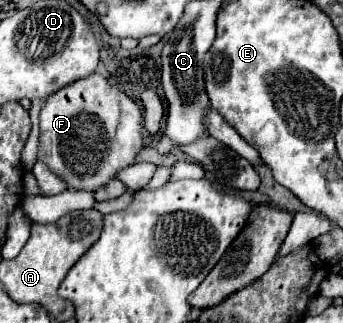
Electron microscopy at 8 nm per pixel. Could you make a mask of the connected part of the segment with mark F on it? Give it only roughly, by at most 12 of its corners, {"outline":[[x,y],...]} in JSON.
{"outline":[[90,74],[48,96],[38,162],[96,192],[144,146],[142,106]]}

